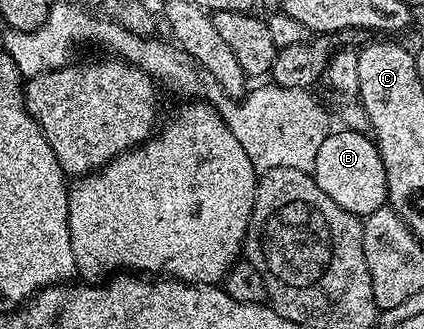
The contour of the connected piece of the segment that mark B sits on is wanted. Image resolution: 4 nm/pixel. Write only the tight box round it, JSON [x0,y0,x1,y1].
[311,130,388,218]

